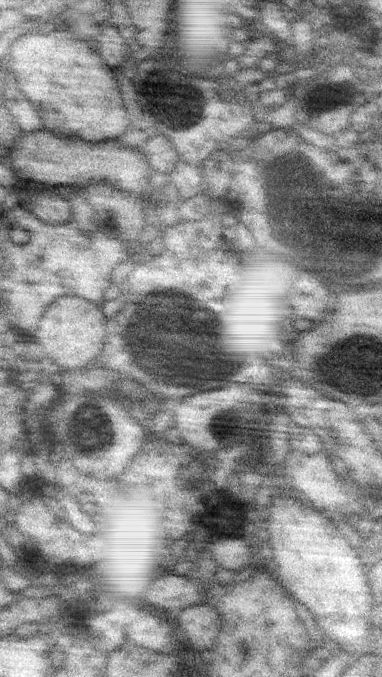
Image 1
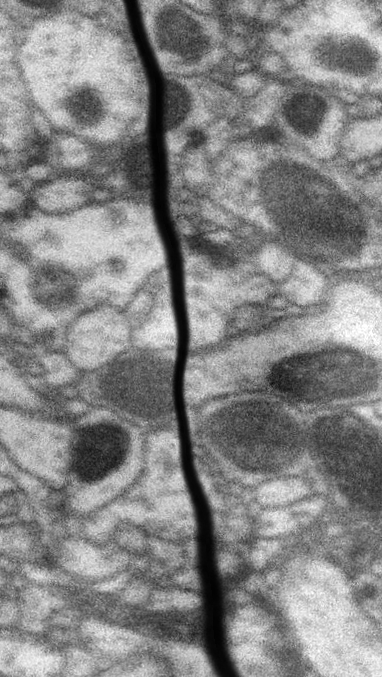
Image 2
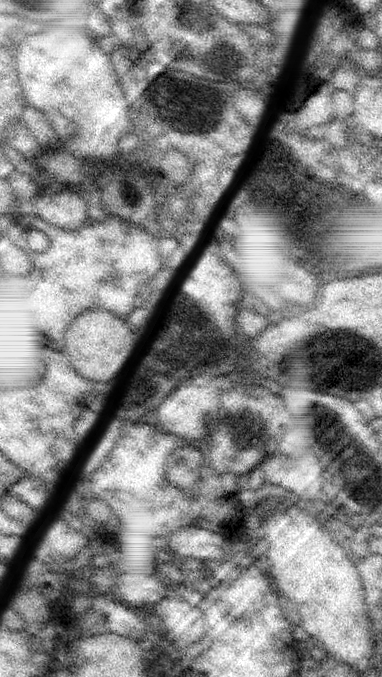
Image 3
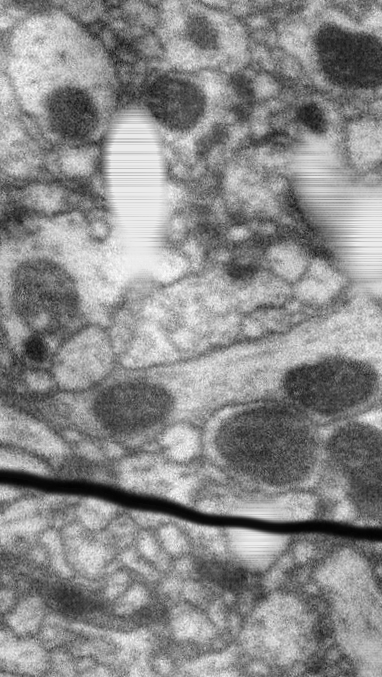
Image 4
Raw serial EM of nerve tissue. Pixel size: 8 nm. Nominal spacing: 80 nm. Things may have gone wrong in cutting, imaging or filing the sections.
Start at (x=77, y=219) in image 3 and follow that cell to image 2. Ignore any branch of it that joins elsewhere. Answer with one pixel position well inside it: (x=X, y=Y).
(x=66, y=193)

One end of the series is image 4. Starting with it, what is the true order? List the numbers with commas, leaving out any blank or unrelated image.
4, 2, 3, 1

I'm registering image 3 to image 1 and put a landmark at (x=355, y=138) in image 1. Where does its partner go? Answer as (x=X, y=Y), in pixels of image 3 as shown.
(x=331, y=126)

